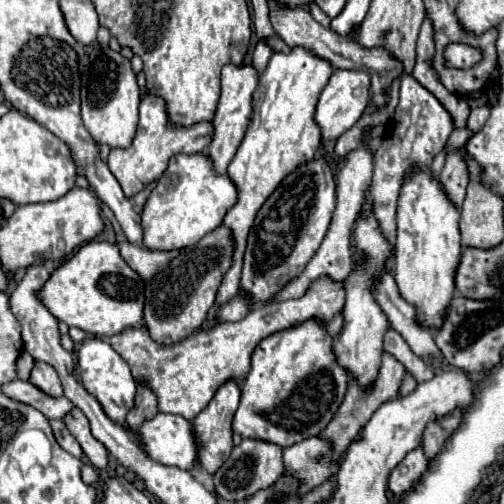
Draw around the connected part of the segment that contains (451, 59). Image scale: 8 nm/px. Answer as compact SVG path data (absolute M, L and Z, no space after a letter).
M448 43L448 47L444 49L444 63L456 69L470 69L481 57L482 51L468 43Z

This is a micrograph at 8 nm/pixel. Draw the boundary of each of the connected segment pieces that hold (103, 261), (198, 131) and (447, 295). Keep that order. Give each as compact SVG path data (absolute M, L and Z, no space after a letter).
M84 243L68 261L50 273L48 283L40 287L40 301L58 321L92 335L114 335L126 327L138 327L144 321L144 283L124 263L118 247L110 243Z
M144 97L140 101L140 123L136 137L130 147L126 149L112 149L108 155L108 169L112 175L118 179L126 199L132 199L136 193L140 193L150 181L156 181L164 169L168 167L168 159L172 155L184 153L184 155L194 155L202 153L212 137L212 125L210 123L196 123L192 127L170 127L164 101L160 97Z
M428 169L412 173L412 177L404 183L400 201L398 201L398 239L394 249L394 279L400 287L400 295L416 307L416 319L420 319L422 327L440 329L440 315L444 315L444 307L452 301L456 291L456 283L452 283L452 275L456 275L456 263L460 263L460 211L446 199L440 183L430 177Z

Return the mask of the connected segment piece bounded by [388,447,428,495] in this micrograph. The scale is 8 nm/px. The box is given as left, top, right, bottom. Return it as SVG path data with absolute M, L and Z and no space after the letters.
M416 447L416 451L410 451L390 473L388 477L388 489L394 495L402 495L412 489L414 483L420 481L420 475L428 469L428 459L422 451L422 447Z

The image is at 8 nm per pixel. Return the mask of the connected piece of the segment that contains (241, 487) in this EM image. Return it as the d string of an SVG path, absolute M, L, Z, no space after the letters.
M242 439L242 443L232 449L232 455L214 473L214 491L218 497L226 501L244 501L252 497L256 491L276 483L276 479L280 479L282 475L284 475L282 449L278 445L254 439Z

